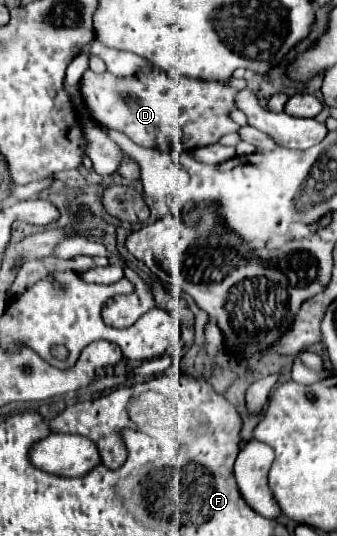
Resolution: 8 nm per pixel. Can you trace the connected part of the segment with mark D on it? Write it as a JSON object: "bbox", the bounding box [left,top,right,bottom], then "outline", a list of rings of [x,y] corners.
{"bbox":[82,70,240,152],"outline":[[[92,70],[82,76],[82,96],[96,122],[124,132],[130,140],[144,148],[166,150],[168,144],[170,152],[216,144],[222,136],[238,132],[240,126],[228,116],[236,108],[236,92],[238,90],[220,82],[202,82],[184,76],[170,78],[162,70],[148,74],[140,72],[132,78],[116,78],[108,72],[94,74]]]}

